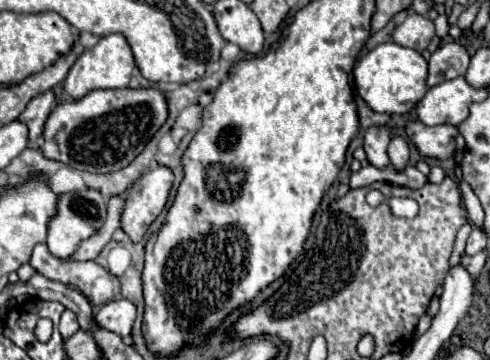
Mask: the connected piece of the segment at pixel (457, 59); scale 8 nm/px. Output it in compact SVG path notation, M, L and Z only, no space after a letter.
M444 41L430 55L430 73L428 85L434 87L438 83L462 77L470 65L470 53L458 41Z

